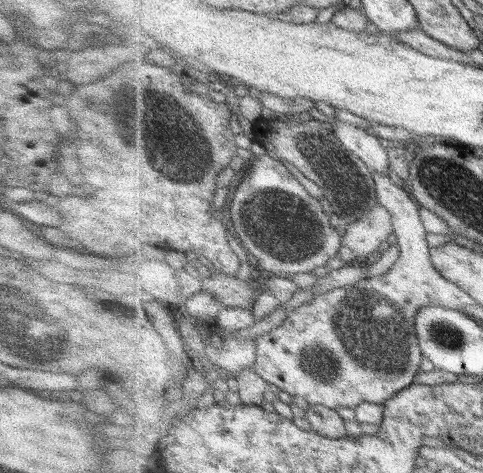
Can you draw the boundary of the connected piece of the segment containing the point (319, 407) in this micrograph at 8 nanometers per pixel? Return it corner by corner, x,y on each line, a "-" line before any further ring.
312,404
308,407
306,418
313,424
315,431
326,438
348,437
348,428
346,428
344,418
333,408
322,404

